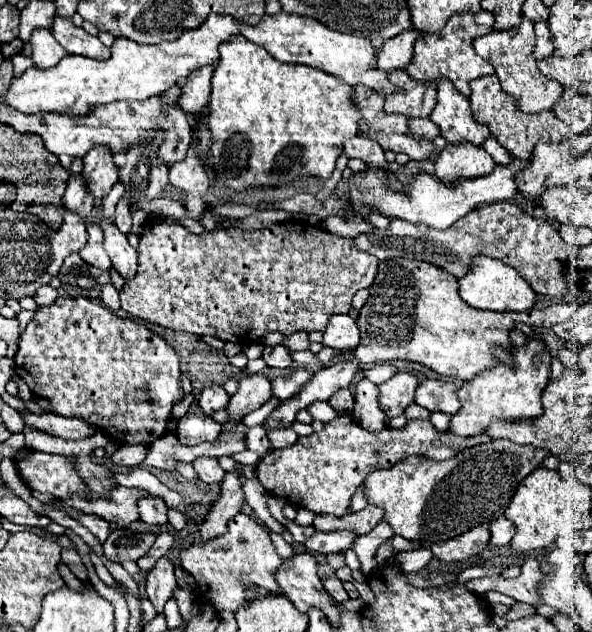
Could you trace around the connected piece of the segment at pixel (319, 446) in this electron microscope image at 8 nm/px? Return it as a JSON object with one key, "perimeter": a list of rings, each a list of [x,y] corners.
{"perimeter":[[[342,413],[336,417],[336,421],[326,423],[320,433],[314,433],[310,437],[298,437],[298,441],[292,447],[272,449],[258,463],[256,469],[262,487],[270,495],[294,503],[296,507],[312,509],[314,513],[328,513],[340,517],[346,515],[354,491],[362,485],[368,473],[384,467],[390,469],[412,455],[434,461],[452,459],[458,451],[488,441],[492,441],[492,437],[486,435],[448,437],[448,433],[438,433],[428,419],[408,419],[404,429],[388,427],[380,433],[368,433],[356,423],[352,415]]]}

